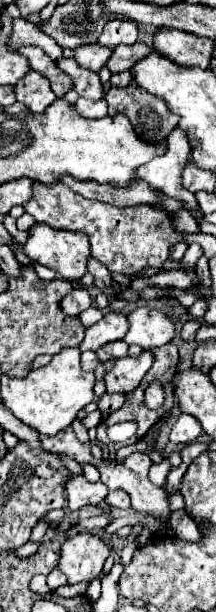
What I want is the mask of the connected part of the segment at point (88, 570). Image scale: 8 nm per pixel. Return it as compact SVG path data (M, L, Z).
M89 532L67 538L61 546L59 570L69 578L69 584L91 582L101 570L109 556L109 544Z

